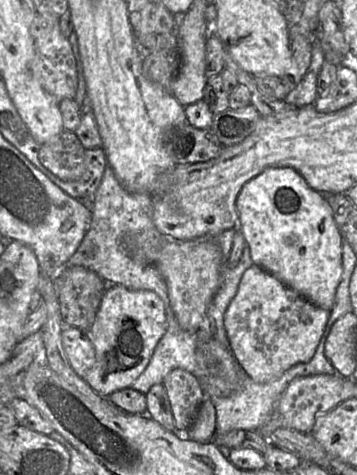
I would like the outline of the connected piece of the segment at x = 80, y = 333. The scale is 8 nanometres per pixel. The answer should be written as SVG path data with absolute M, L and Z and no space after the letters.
M64 325L61 340L72 369L79 377L84 377L95 363L95 349L88 337L88 330Z

